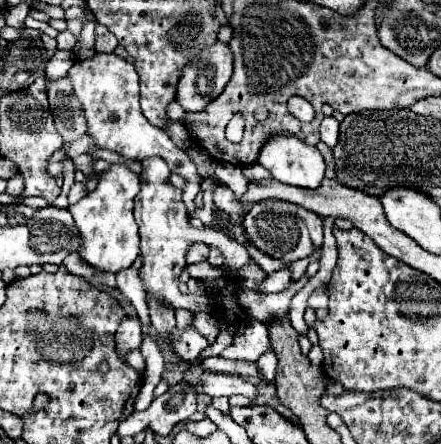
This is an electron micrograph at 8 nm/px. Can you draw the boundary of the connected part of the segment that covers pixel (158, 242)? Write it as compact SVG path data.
M150 156L144 158L142 162L142 182L140 182L140 192L134 200L134 218L140 228L140 280L144 284L144 290L148 296L158 298L166 308L178 310L178 308L188 308L188 310L210 310L210 300L198 298L198 296L184 296L178 290L178 278L182 272L182 266L186 264L184 252L192 242L206 242L210 246L218 246L218 250L224 256L224 266L232 270L240 270L244 264L250 262L250 256L242 244L238 244L234 238L230 238L224 232L218 230L204 230L204 228L192 228L188 226L188 214L182 208L182 190L172 186L170 178L170 168L164 158L160 156Z

